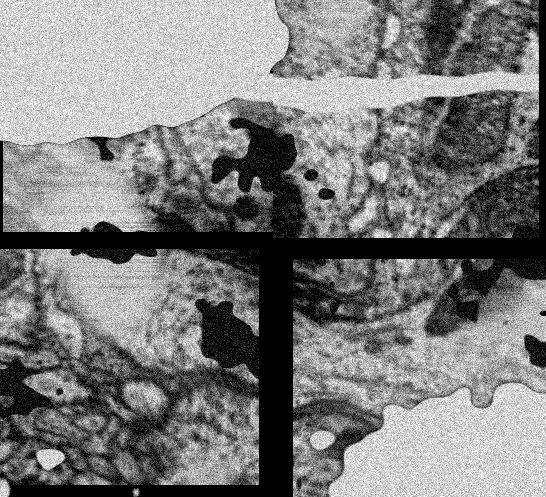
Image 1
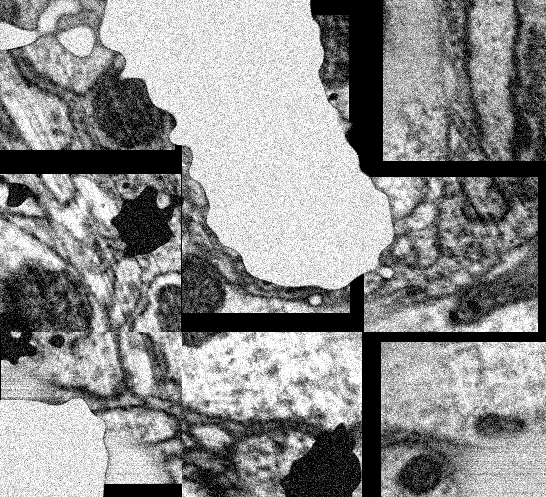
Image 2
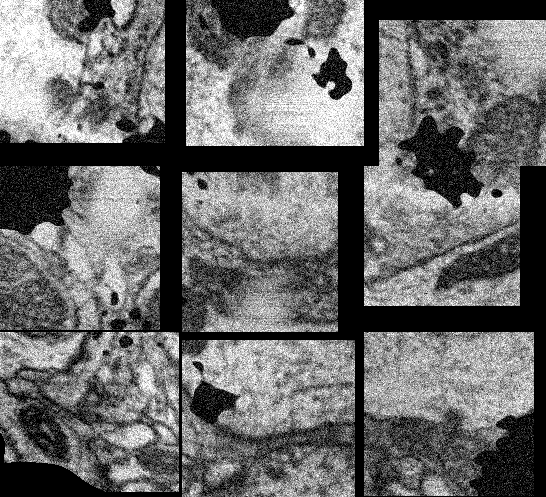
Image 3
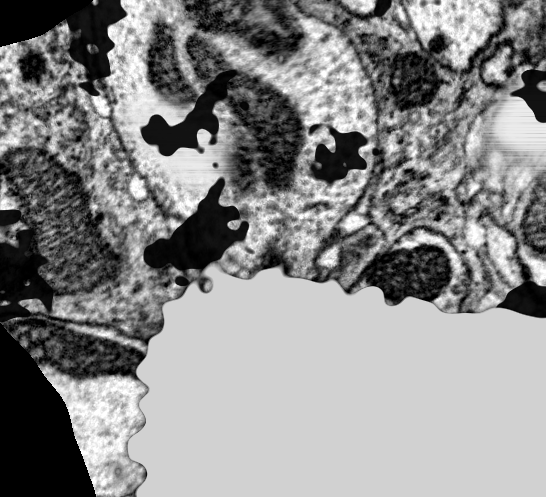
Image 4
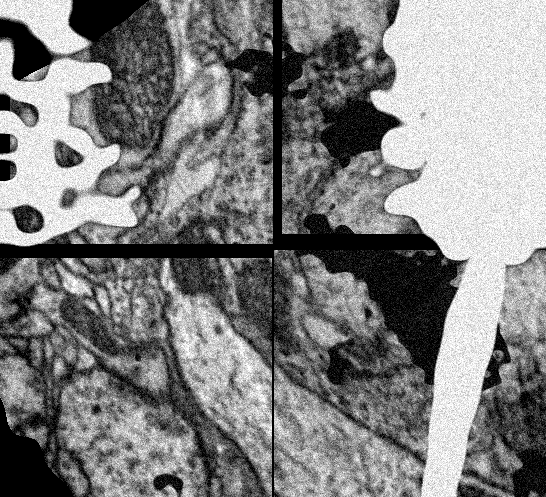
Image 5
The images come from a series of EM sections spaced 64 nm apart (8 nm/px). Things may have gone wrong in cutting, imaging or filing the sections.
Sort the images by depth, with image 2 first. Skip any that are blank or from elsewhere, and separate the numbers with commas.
2, 1, 4, 3, 5

